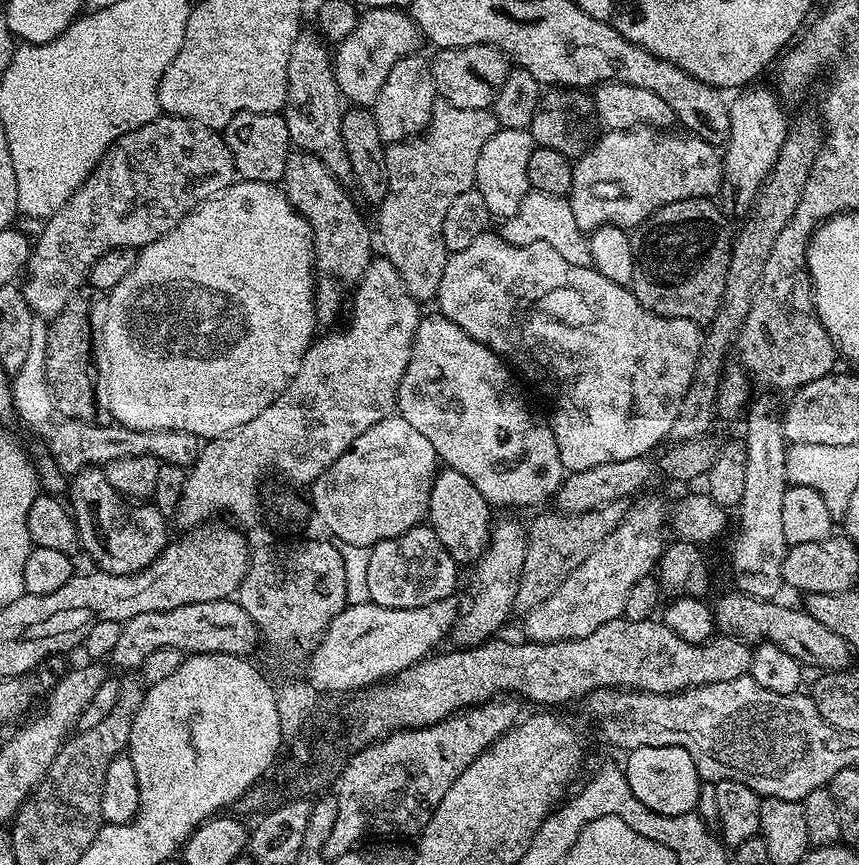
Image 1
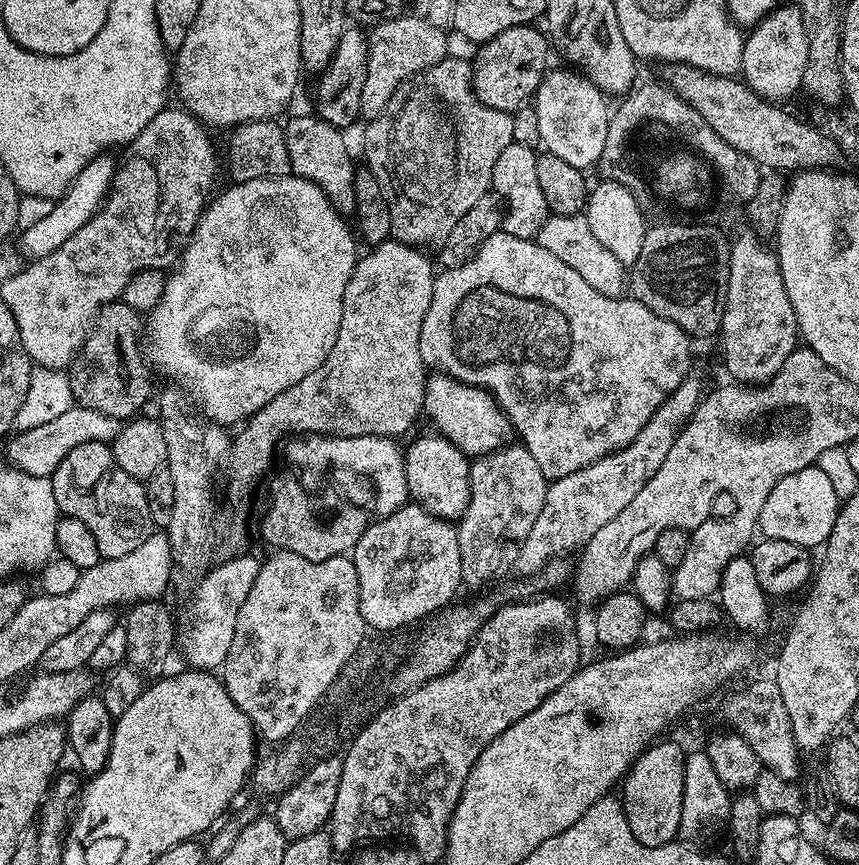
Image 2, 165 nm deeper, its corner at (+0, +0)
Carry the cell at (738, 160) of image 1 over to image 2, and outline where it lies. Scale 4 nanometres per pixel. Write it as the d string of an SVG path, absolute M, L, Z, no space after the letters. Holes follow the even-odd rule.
M781 3L770 14L766 14L757 24L751 25L750 31L744 37L744 49L742 50L742 62L740 72L742 79L753 92L773 102L784 102L787 96L801 89L806 74L806 62L808 61L808 31L802 22L802 14L795 3Z

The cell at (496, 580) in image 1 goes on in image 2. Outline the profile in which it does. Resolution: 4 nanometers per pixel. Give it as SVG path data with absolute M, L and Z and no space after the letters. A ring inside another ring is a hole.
M520 442L475 457L471 466L471 498L458 522L457 532L463 585L476 588L494 579L519 551L542 510L550 481L542 474L538 462L534 462L534 454Z

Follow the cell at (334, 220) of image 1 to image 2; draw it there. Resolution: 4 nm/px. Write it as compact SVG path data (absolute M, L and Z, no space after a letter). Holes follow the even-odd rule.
M315 114L296 116L289 124L283 125L286 138L286 151L290 153L292 175L303 180L314 182L326 194L326 198L341 214L355 213L354 178L357 165L352 164L352 156L348 153L348 144L344 141L345 133L339 128L330 126L330 122L321 120Z

